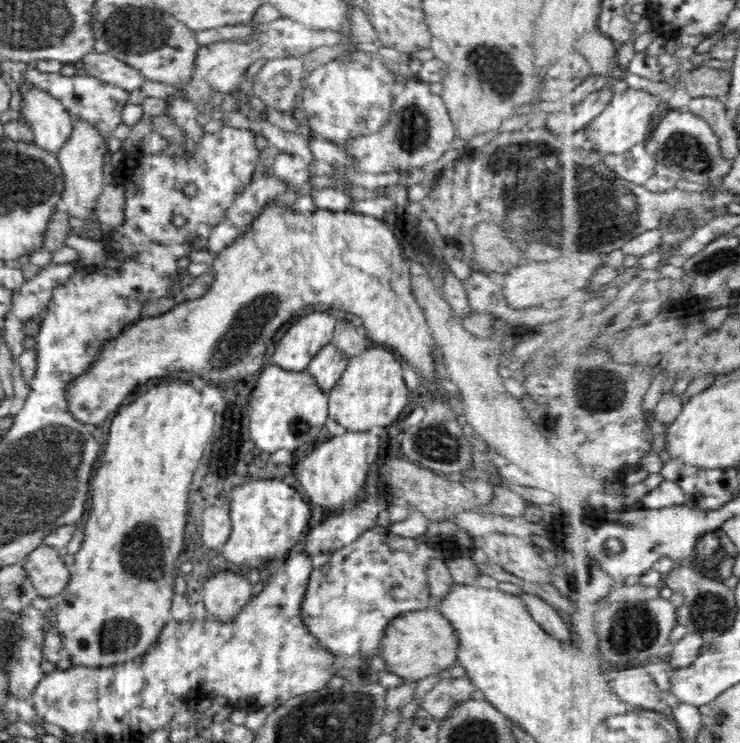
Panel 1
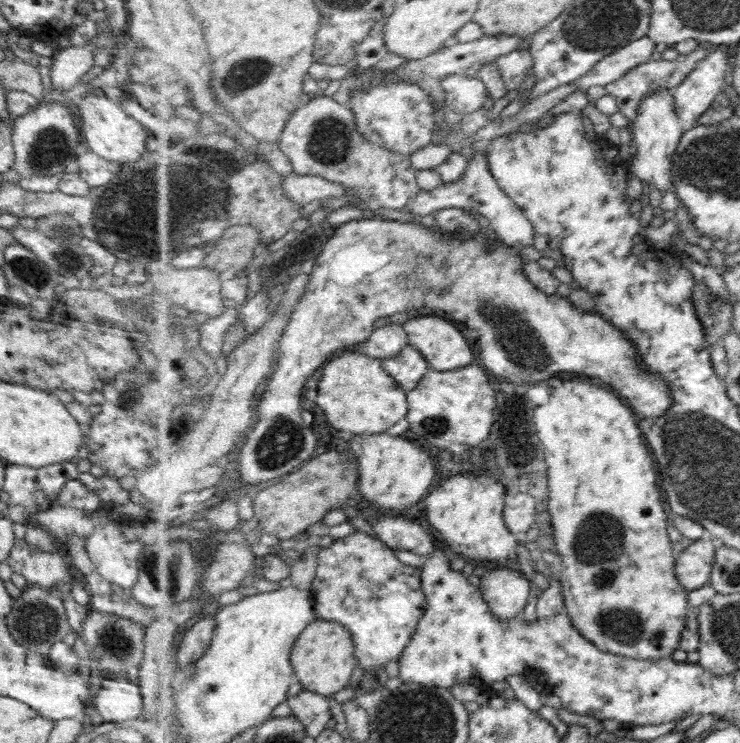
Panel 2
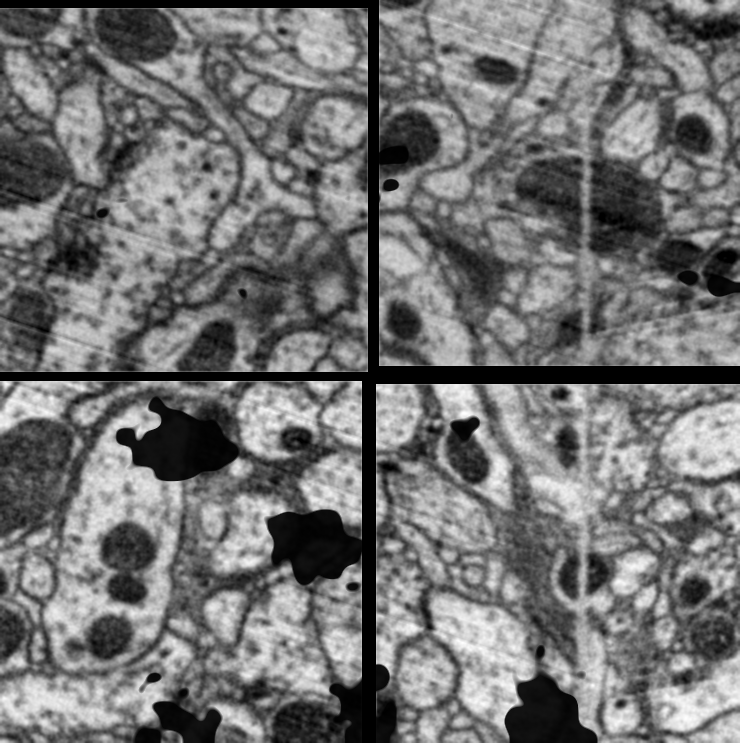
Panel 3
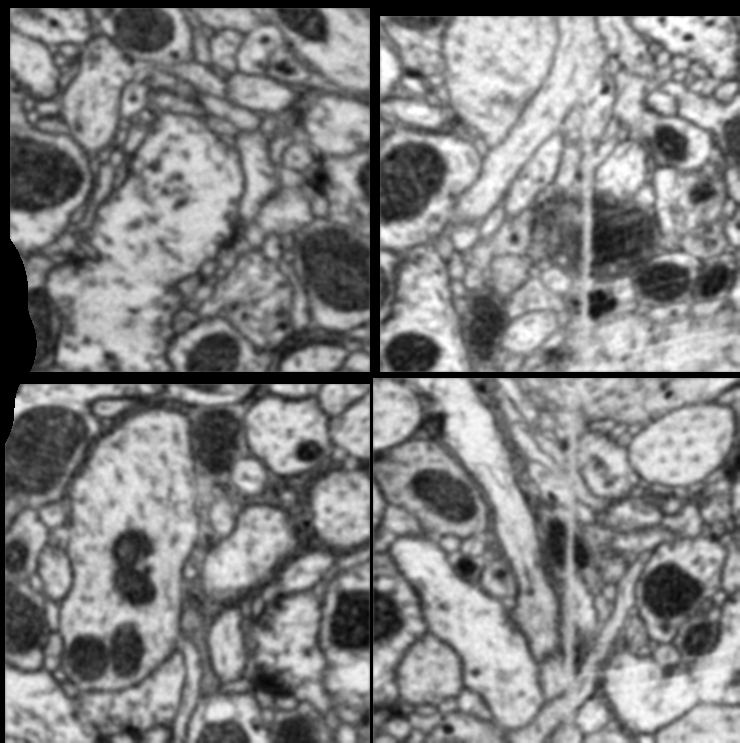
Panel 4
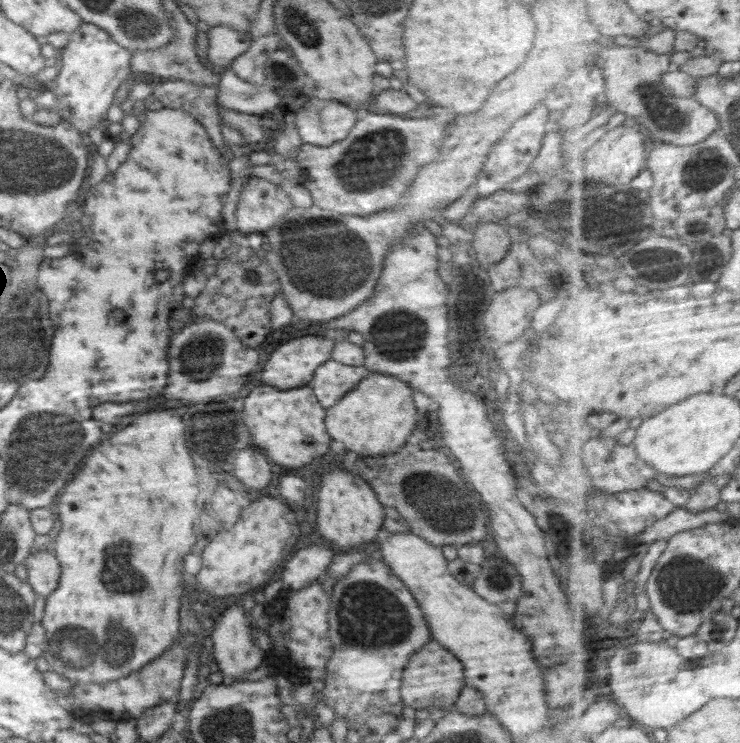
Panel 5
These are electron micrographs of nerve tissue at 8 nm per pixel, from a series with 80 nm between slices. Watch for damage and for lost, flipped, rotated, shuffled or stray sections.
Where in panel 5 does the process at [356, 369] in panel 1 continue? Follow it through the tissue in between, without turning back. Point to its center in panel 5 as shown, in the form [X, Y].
[376, 418]

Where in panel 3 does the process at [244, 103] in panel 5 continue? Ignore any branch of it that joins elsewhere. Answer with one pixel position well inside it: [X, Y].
[266, 100]

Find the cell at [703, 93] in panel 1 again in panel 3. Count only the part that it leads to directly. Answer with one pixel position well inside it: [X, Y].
[726, 65]

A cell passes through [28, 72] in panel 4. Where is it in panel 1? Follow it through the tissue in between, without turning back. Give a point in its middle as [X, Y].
[52, 124]

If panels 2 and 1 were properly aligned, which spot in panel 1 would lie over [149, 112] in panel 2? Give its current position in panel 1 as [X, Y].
[579, 110]

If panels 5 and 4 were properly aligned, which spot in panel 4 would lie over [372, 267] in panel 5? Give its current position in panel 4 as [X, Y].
[390, 295]

